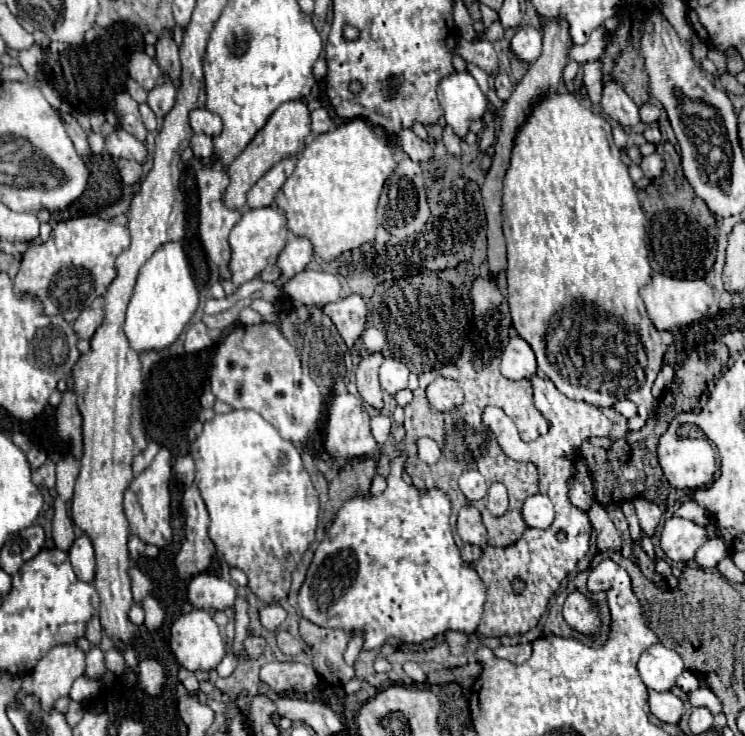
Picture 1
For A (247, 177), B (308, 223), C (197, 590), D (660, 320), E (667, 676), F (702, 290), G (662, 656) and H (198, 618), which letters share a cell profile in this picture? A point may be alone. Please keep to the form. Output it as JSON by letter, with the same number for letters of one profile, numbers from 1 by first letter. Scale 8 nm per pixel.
{"A":1,"B":2,"C":3,"D":4,"E":5,"F":4,"G":5,"H":6}

